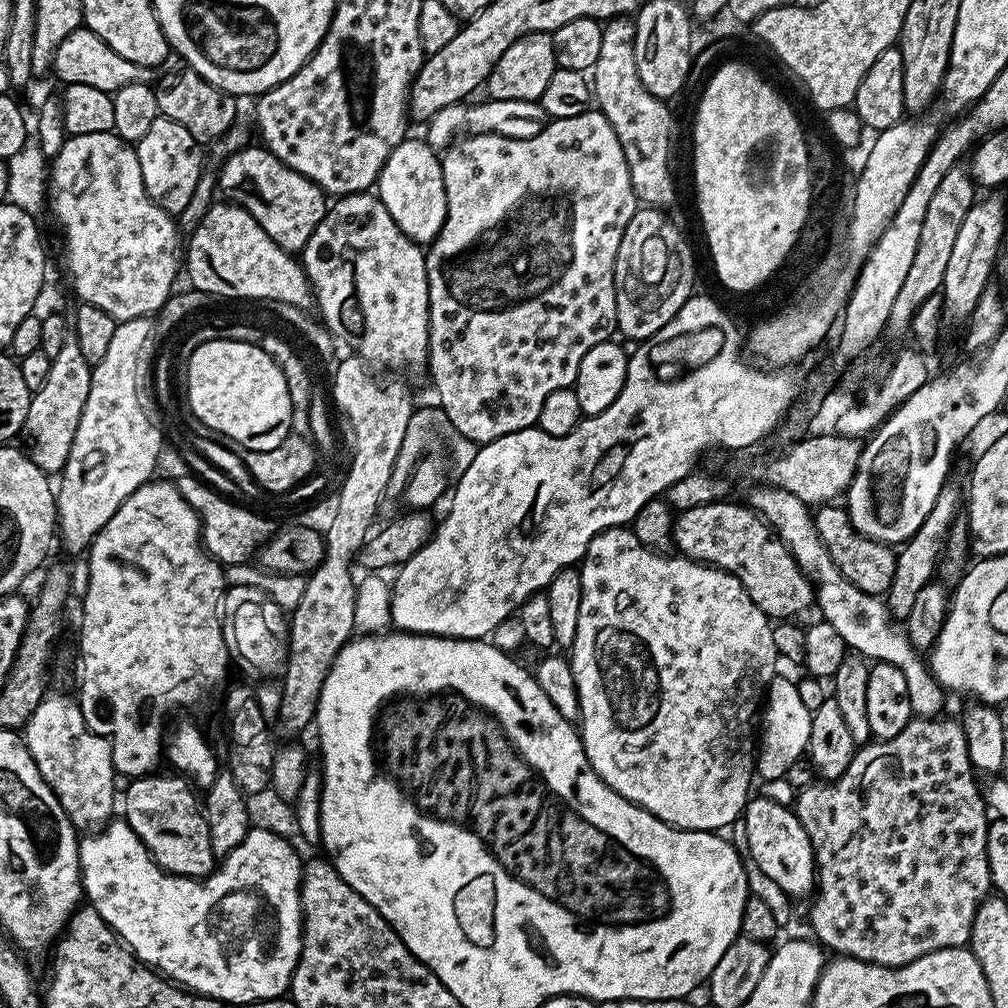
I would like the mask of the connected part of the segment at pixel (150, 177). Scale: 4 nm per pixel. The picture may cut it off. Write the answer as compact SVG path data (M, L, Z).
M160 115L150 125L149 132L142 139L135 141L134 147L138 166L142 166L142 182L146 194L150 194L150 198L158 206L162 206L162 210L173 214L184 210L193 197L194 186L198 185L198 178L206 164L205 157L200 157L202 146L190 134L190 130Z

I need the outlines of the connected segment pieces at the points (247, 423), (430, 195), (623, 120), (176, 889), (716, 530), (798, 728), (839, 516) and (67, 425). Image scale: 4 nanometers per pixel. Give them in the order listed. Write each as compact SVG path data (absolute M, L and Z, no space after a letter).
M241 340L206 342L186 357L186 399L209 433L221 432L246 450L274 450L292 432L290 390L282 370L257 344Z
M406 138L394 146L394 150L390 150L390 158L386 158L380 171L378 195L386 210L390 210L390 218L394 218L402 234L421 246L431 245L446 218L444 166L437 149L432 148L424 138Z
M613 18L603 29L602 54L590 69L595 103L610 126L614 126L618 142L622 142L622 154L626 154L637 201L644 206L667 209L667 204L676 196L672 168L668 165L668 155L672 152L672 112L669 105L650 94L650 90L642 86L642 78L638 78L638 62L634 58L635 23L628 18Z
M122 818L113 819L111 822L105 823L99 830L88 835L92 834L93 836L83 837L80 840L80 882L83 895L86 897L87 903L92 905L94 910L102 916L109 927L123 941L125 947L141 963L147 964L149 968L155 969L172 983L179 984L181 988L190 992L197 992L203 996L209 996L225 1005L240 1004L240 1006L247 1006L255 1000L279 1000L289 991L292 975L296 969L296 963L300 957L302 942L304 941L304 930L300 915L302 863L290 840L271 833L270 830L249 827L246 838L242 838L242 842L238 842L238 846L234 846L234 850L230 850L230 854L217 863L211 874L203 878L193 878L190 876L175 876L167 872L165 868L159 868L152 855L146 850L144 843L138 838L138 834L134 834L134 830L130 830L130 826Z
M724 503L694 506L694 510L679 513L672 521L675 551L689 560L711 564L713 568L721 568L731 576L736 576L750 598L754 598L758 610L765 612L769 618L796 618L794 616L803 608L813 607L812 581L805 576L771 526L743 503Z
M777 674L768 684L765 693L762 724L758 740L757 757L754 768L757 775L766 780L776 780L782 777L786 770L806 751L809 744L810 726L812 725L812 711L801 701L797 690L797 683L792 679Z
M835 503L826 504L817 507L814 512L816 530L834 566L847 580L854 582L858 590L862 590L871 596L880 596L887 593L894 578L895 562L897 553L887 544L879 544L876 540L868 540L866 537L859 535L855 527L848 518L847 511Z
M68 331L66 339L58 354L51 356L52 365L46 382L42 382L42 390L32 393L30 410L22 431L23 447L29 458L44 472L60 474L66 466L75 431L78 430L79 419L85 409L86 398L89 397L93 365L86 362L78 347L75 331Z

